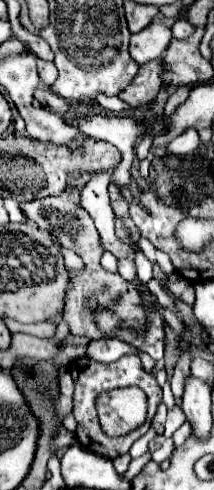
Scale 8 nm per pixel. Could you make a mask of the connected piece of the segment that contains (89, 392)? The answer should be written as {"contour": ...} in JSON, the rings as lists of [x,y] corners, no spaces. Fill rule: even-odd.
{"contour":[[[123,356],[123,358],[119,358],[117,362],[111,362],[111,364],[97,362],[97,360],[91,360],[91,358],[81,358],[81,360],[77,360],[77,362],[73,362],[73,364],[69,366],[69,372],[71,372],[73,382],[75,382],[73,416],[75,416],[75,420],[77,420],[77,432],[75,432],[75,434],[77,434],[77,440],[83,444],[83,448],[89,448],[91,452],[101,454],[101,456],[105,456],[105,458],[109,458],[109,460],[113,460],[113,458],[125,454],[125,452],[131,448],[131,444],[147,432],[147,428],[149,428],[149,424],[151,424],[151,418],[153,418],[155,410],[157,410],[157,404],[159,404],[159,400],[161,400],[161,390],[159,390],[157,382],[155,382],[155,376],[153,376],[153,374],[147,374],[147,372],[141,368],[141,362],[139,362],[137,356]],[[121,386],[139,386],[139,388],[147,394],[147,398],[149,398],[147,420],[145,420],[145,424],[139,426],[137,430],[133,430],[133,432],[125,434],[125,436],[111,438],[111,436],[107,436],[107,434],[103,432],[103,428],[101,428],[101,424],[99,424],[95,400],[97,400],[97,396],[99,396],[101,392],[109,392],[109,390],[121,388]]]}

